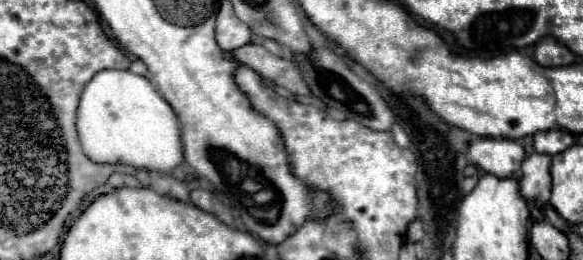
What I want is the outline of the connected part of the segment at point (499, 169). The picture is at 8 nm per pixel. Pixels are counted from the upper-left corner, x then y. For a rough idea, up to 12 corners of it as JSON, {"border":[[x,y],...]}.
{"border":[[475,139],[467,161],[497,177],[521,173],[511,139]]}

